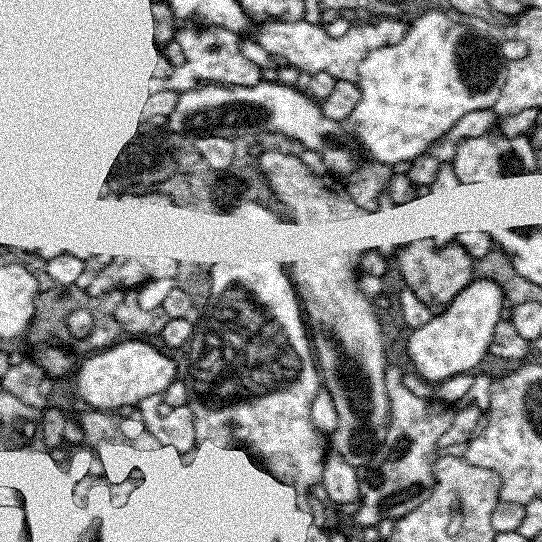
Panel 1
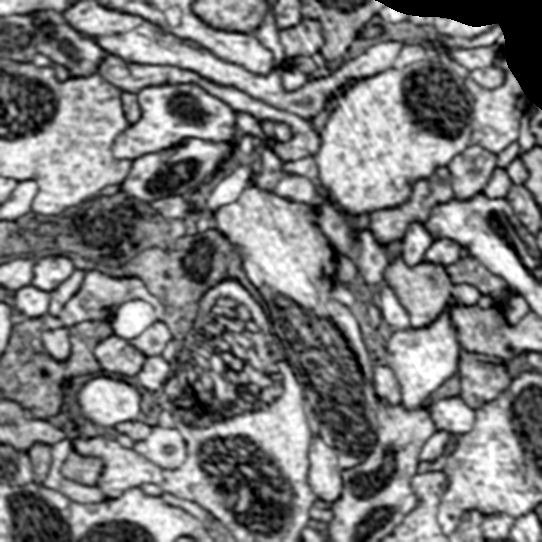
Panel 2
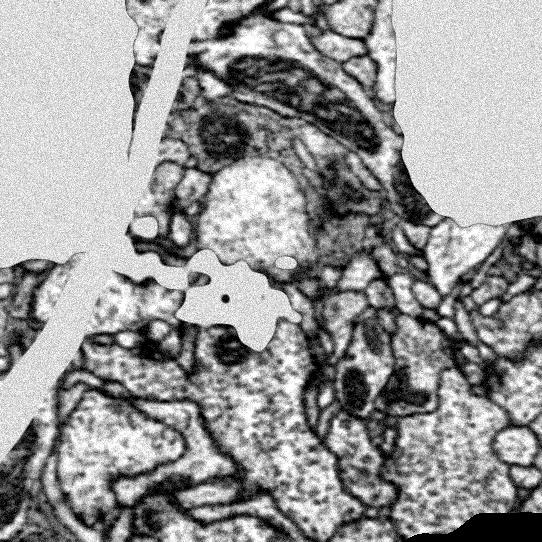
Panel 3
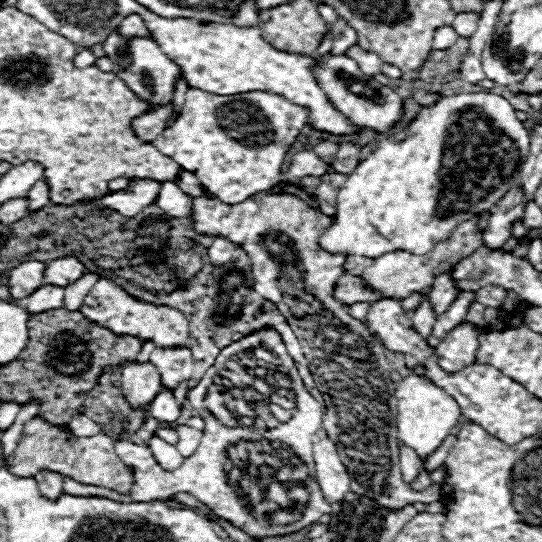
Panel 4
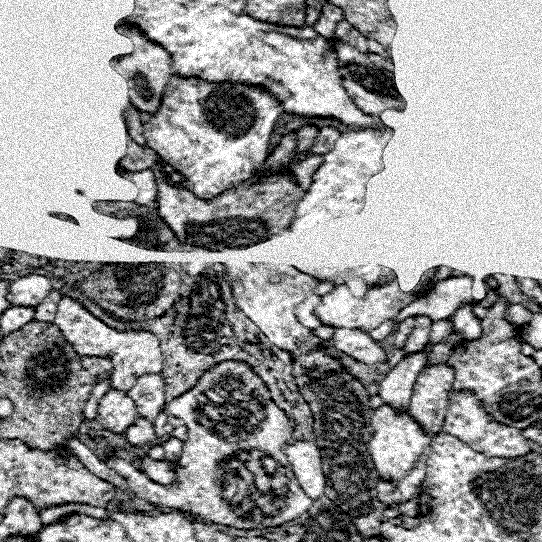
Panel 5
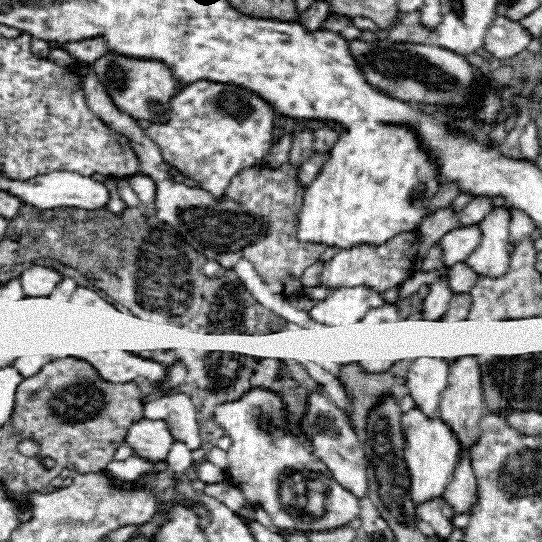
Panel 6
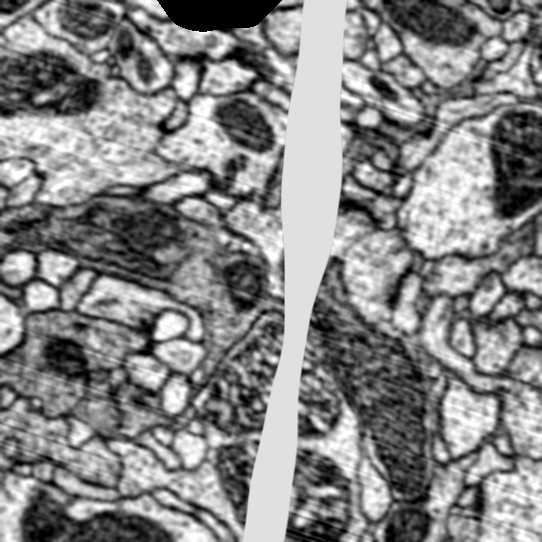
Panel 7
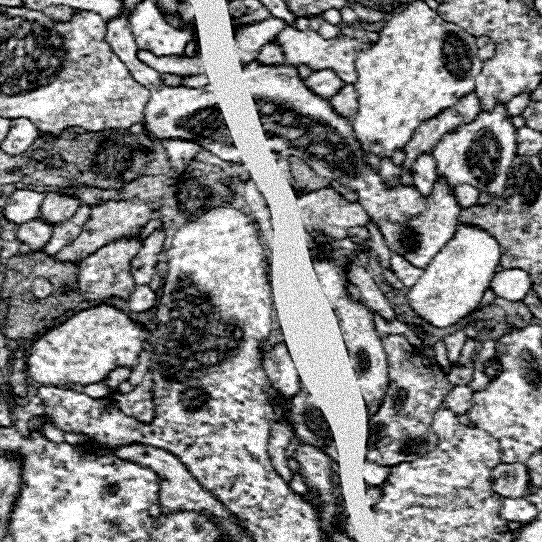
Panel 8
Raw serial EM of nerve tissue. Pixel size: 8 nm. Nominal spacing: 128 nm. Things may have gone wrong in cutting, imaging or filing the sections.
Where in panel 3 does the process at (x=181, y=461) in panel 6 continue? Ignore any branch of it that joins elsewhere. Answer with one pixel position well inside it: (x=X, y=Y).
(x=181, y=230)

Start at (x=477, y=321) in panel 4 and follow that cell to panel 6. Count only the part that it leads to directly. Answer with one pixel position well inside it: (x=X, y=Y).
(x=459, y=309)

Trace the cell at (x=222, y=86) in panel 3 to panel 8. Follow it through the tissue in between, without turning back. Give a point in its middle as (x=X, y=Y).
(x=179, y=153)

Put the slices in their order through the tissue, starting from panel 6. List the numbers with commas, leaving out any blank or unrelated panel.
6, 5, 4, 7, 2, 1, 8, 3

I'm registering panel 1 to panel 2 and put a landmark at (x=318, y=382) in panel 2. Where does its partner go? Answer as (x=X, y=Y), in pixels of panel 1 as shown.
(x=334, y=381)

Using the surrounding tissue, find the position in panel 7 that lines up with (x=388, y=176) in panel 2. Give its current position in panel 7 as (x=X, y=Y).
(x=478, y=213)

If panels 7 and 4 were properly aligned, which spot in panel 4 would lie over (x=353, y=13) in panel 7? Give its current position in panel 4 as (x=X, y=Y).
(x=313, y=0)

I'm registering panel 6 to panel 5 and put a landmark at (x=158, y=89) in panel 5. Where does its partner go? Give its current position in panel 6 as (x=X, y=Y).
(x=157, y=93)

